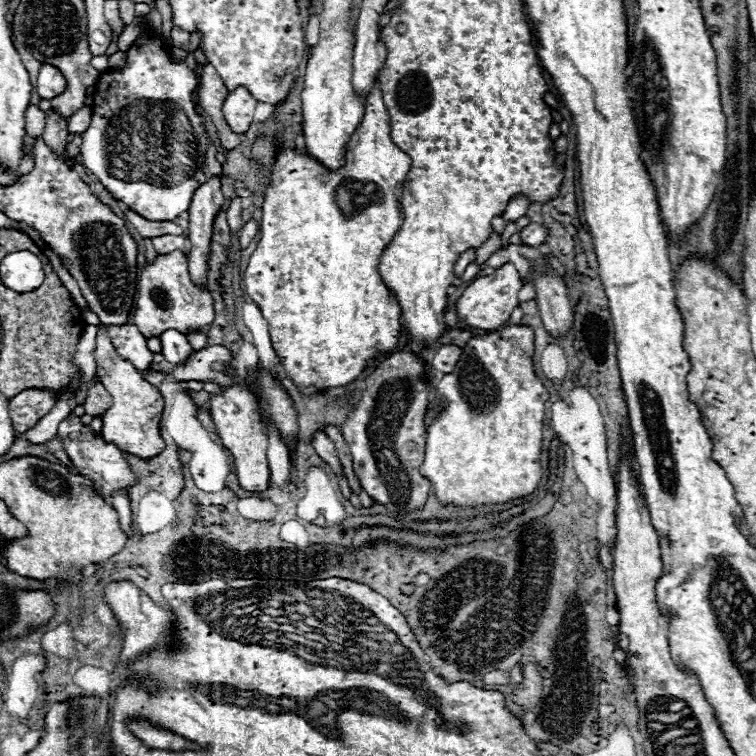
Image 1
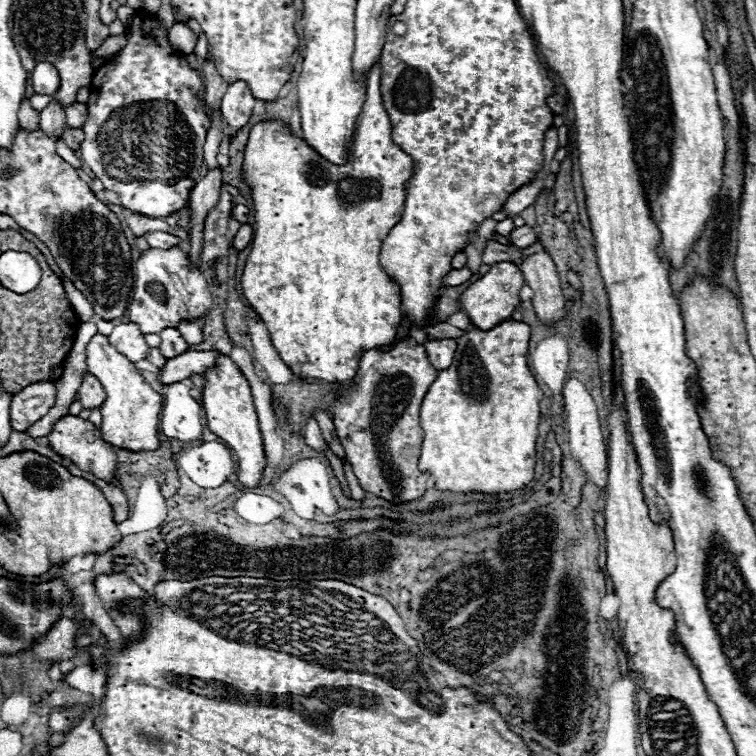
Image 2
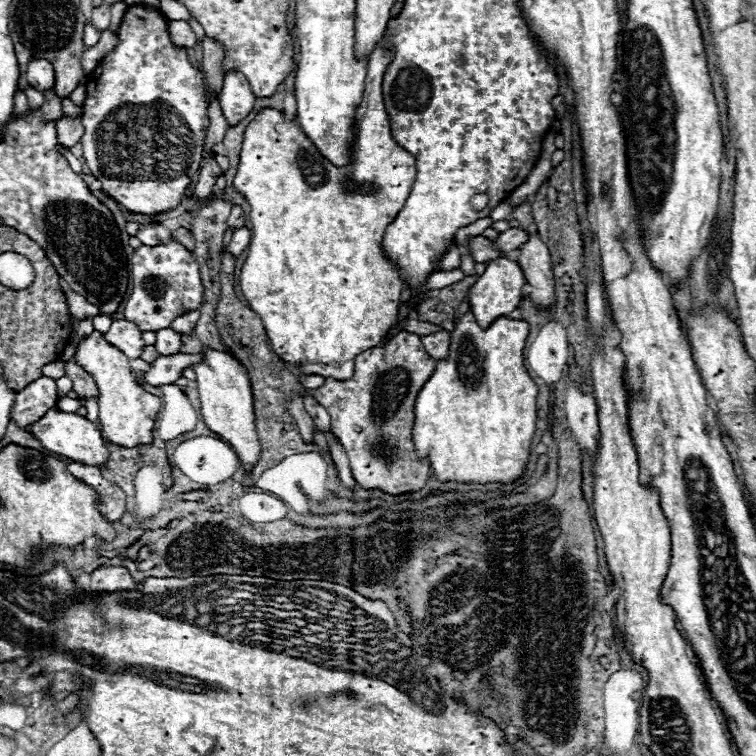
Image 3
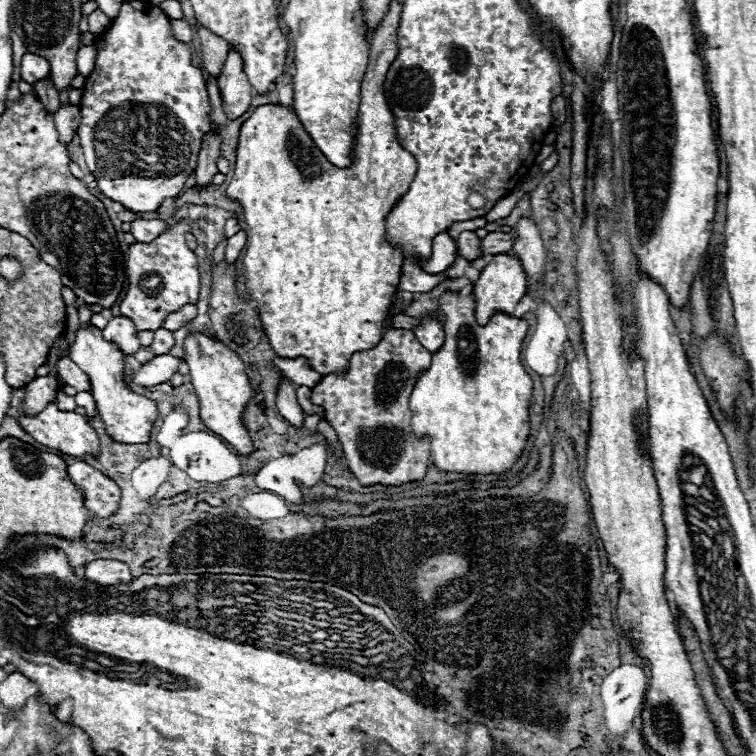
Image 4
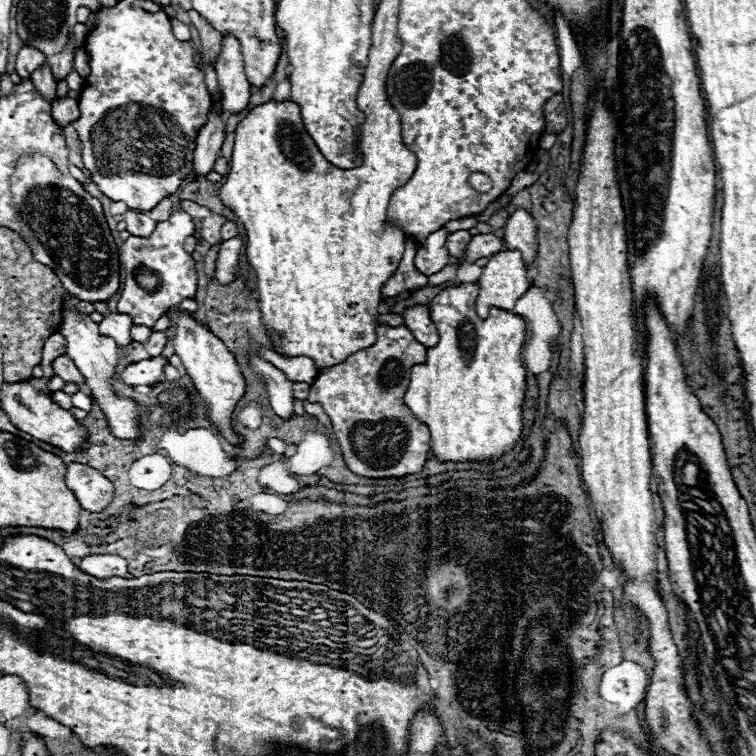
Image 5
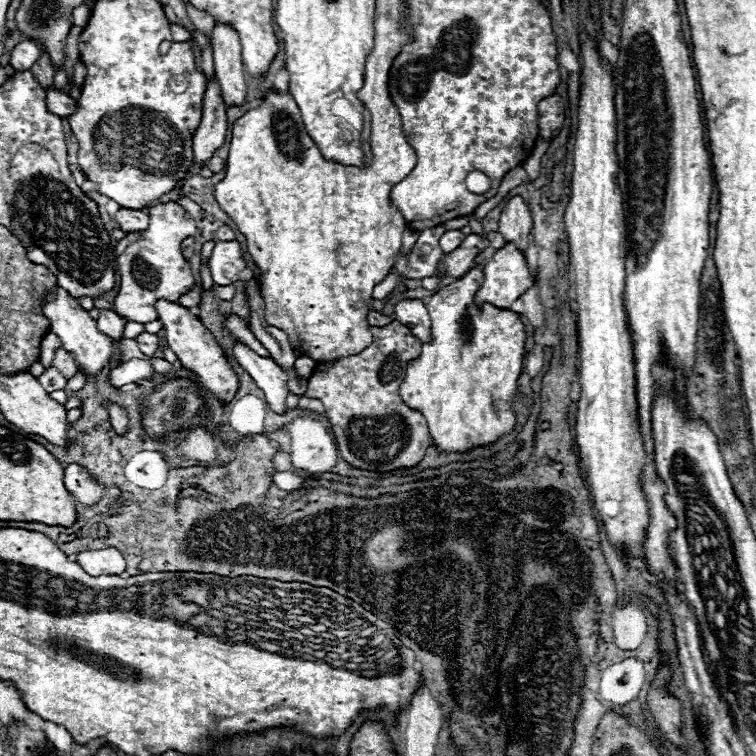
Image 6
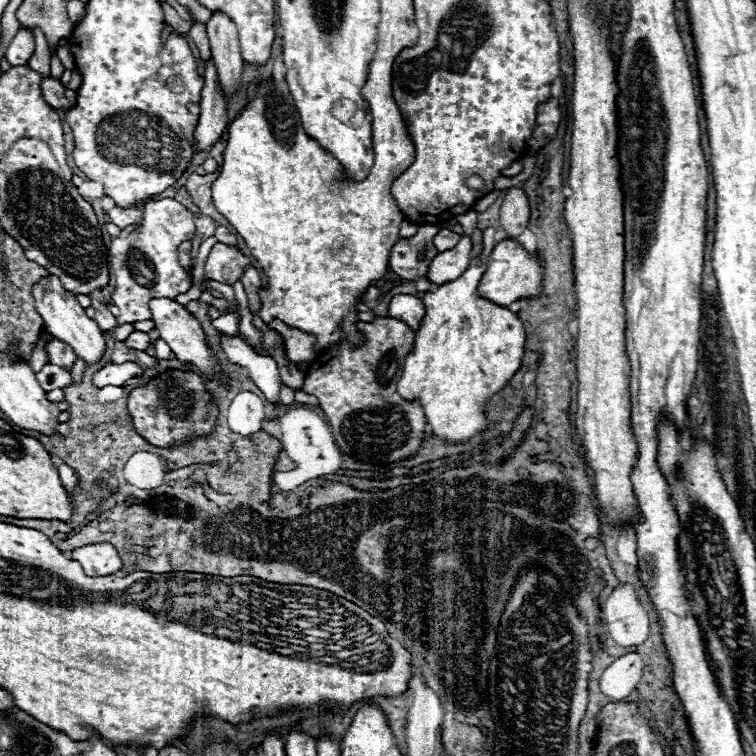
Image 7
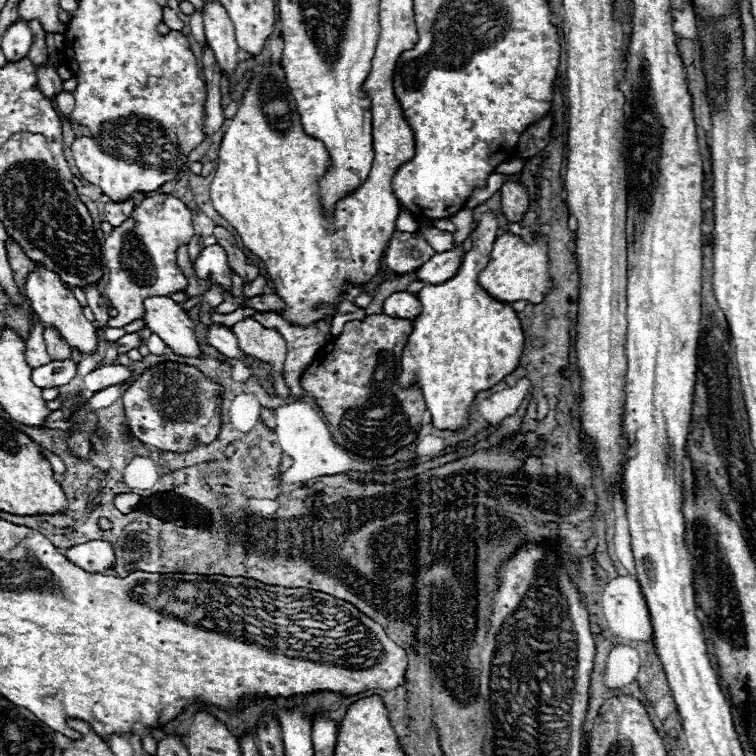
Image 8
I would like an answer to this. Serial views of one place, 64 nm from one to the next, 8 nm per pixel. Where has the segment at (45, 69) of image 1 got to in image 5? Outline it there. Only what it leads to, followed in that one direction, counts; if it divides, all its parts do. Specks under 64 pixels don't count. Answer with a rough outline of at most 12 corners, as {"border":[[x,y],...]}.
{"border":[[24,46],[16,58],[20,78],[30,78],[46,64],[46,56]]}

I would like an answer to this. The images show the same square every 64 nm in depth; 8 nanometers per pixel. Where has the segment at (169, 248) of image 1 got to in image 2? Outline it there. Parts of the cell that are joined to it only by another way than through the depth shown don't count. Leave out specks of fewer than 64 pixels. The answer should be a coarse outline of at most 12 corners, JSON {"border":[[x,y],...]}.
{"border":[[152,232],[144,238],[152,248],[178,246],[182,242],[178,236],[168,232]]}

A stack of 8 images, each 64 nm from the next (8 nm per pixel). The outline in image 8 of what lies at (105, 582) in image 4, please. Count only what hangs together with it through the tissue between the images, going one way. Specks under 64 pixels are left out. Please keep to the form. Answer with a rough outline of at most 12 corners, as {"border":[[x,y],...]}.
{"border":[[110,542],[78,544],[64,550],[82,570],[102,574],[116,564]]}

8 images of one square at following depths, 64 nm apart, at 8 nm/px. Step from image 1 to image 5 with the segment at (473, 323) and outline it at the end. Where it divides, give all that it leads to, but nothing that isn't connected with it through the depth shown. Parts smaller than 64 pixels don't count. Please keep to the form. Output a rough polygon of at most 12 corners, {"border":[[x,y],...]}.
{"border":[[518,250],[490,258],[478,280],[476,314],[510,312],[530,288]]}

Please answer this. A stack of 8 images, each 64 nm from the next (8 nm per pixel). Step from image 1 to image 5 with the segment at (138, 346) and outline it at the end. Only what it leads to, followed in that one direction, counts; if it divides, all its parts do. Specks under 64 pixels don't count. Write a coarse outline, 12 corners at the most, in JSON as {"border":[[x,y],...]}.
{"border":[[110,314],[100,324],[100,334],[118,346],[132,342],[132,318]]}

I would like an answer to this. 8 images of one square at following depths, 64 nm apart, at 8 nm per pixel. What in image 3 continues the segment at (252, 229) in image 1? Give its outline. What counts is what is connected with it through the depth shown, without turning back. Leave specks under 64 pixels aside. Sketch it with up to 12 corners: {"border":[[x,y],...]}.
{"border":[[238,228],[228,244],[228,252],[240,256],[250,244],[250,230]]}

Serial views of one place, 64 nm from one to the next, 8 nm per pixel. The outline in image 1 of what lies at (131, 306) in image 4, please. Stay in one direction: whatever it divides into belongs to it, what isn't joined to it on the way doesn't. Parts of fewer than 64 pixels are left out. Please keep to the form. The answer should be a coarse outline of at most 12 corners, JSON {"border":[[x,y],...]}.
{"border":[[182,252],[138,276],[134,324],[146,336],[208,330],[214,306]]}

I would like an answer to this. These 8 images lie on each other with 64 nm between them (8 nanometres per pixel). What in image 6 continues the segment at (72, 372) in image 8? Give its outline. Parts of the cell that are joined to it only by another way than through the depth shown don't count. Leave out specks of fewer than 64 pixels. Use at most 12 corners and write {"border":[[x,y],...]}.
{"border":[[56,368],[44,370],[38,382],[44,390],[62,390],[68,380]]}

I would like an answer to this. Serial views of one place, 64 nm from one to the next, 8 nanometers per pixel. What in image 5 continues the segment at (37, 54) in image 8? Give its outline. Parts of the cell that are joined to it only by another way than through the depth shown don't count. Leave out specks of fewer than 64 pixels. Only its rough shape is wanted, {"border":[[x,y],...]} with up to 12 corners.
{"border":[[48,64],[32,74],[36,90],[50,104],[56,100],[56,80]]}

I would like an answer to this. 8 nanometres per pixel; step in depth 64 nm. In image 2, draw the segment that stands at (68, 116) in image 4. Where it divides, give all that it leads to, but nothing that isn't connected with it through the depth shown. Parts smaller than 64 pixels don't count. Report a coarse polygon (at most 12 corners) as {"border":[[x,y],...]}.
{"border":[[64,130],[62,140],[68,148],[78,150],[84,140],[84,132],[78,130]]}

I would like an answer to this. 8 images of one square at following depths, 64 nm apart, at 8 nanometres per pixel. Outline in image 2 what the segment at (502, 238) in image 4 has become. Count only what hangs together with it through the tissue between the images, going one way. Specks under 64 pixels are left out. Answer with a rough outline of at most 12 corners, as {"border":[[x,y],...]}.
{"border":[[532,226],[516,228],[510,234],[510,244],[528,248],[538,242]]}

